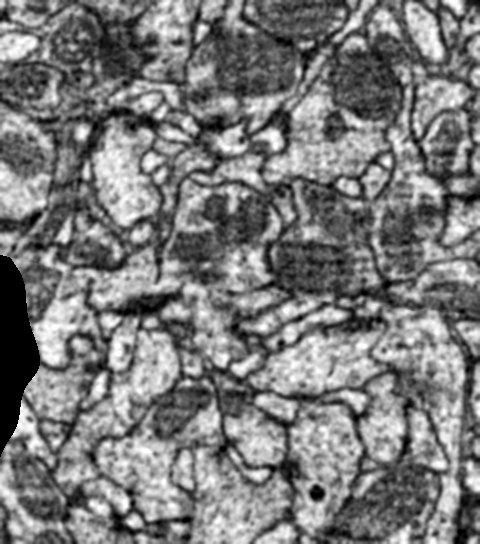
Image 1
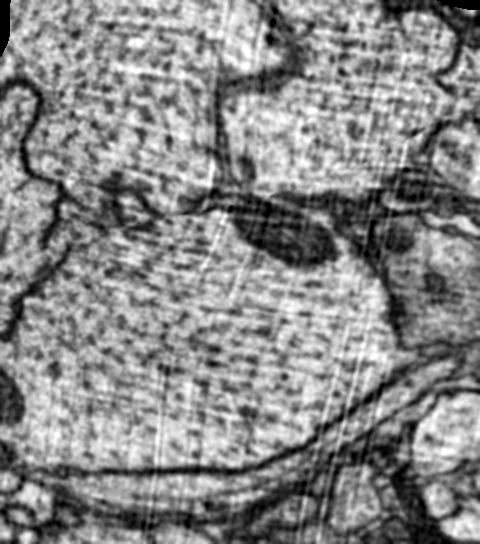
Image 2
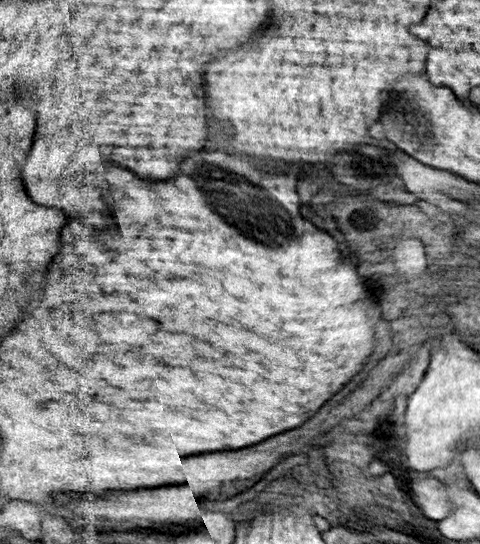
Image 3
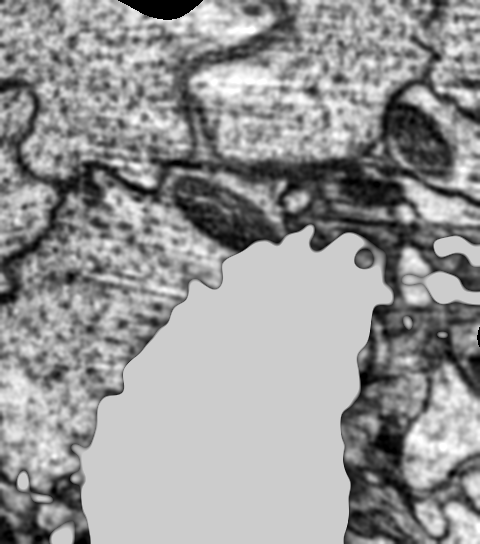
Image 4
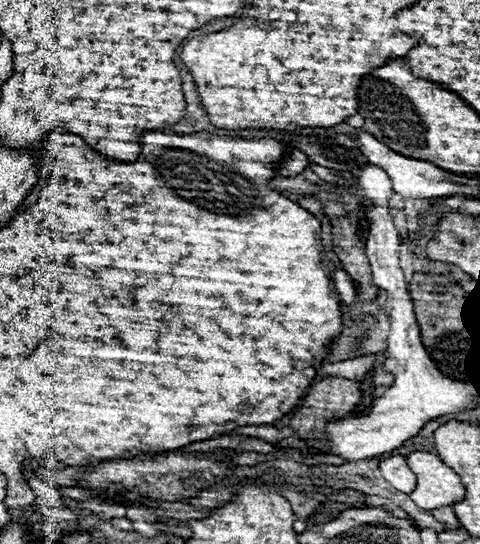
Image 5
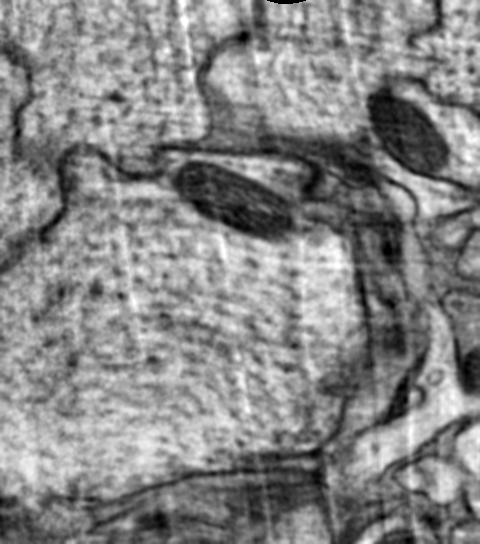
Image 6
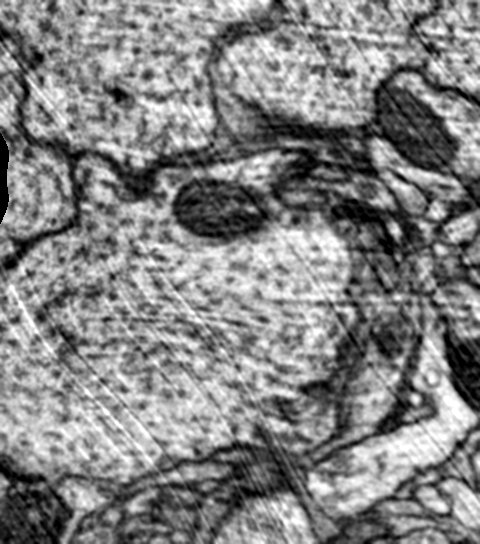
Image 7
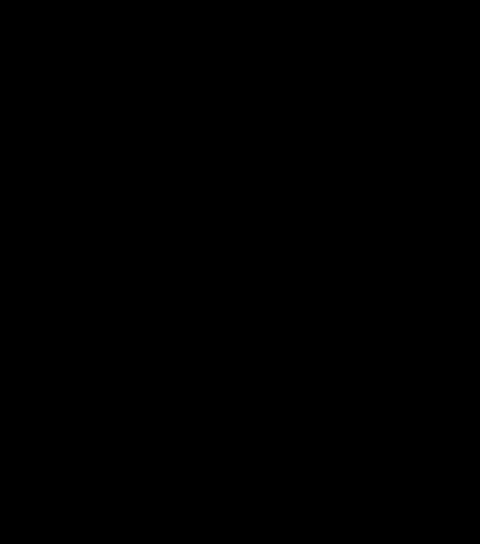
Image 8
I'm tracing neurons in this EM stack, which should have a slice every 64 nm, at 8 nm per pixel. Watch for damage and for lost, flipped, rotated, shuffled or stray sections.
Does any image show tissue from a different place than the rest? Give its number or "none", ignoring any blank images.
1

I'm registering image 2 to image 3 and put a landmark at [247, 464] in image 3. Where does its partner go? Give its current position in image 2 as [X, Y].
[240, 490]

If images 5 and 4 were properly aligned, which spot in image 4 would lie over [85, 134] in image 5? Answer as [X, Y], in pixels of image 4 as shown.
[105, 160]

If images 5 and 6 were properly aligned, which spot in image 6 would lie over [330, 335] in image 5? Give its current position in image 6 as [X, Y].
[362, 359]

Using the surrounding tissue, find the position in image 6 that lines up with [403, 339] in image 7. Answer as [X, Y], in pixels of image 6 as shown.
[412, 344]

